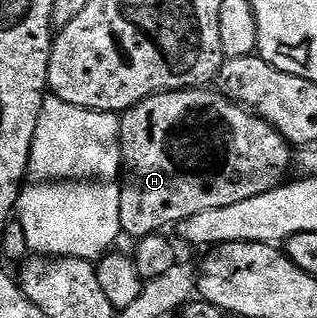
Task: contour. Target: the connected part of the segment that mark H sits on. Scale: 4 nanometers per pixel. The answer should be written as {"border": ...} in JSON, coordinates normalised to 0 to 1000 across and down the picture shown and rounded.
{"border":[[[681,277],[517,283],[391,349],[379,377],[388,544],[375,692],[385,733],[410,752],[505,733],[521,711],[552,711],[653,654],[716,654],[792,629],[792,616],[830,616],[830,604],[855,604],[902,569],[918,462],[899,431]]]}

